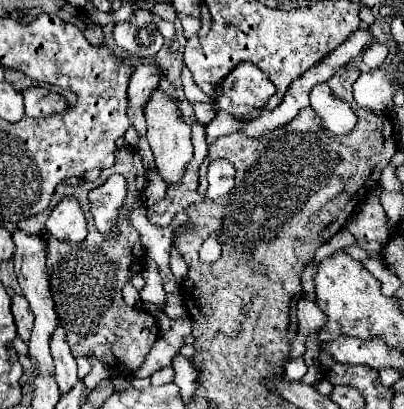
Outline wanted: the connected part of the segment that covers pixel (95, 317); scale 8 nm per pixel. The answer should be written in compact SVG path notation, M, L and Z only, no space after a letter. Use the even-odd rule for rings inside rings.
M132 146L122 148L122 162L118 162L114 168L102 170L102 176L98 182L76 182L76 184L60 182L54 190L48 210L53 209L60 198L76 196L82 210L86 212L88 236L82 242L50 240L48 234L42 231L45 230L45 222L51 211L44 211L26 220L21 220L17 223L17 228L27 234L42 233L40 236L46 236L44 242L46 242L46 268L50 274L50 292L52 292L52 300L56 304L58 320L60 320L62 328L66 330L66 342L70 344L72 354L78 358L78 356L88 356L92 352L100 360L110 364L114 370L128 374L128 376L134 376L140 370L142 362L146 360L150 348L154 346L154 342L158 340L158 334L160 334L160 328L158 328L152 314L148 314L140 308L128 306L122 298L122 286L126 282L130 282L130 278L134 274L144 270L146 254L144 254L144 248L140 244L138 232L127 220L129 213L123 213L123 206L120 208L118 226L116 226L118 236L116 238L104 238L94 226L94 218L90 214L90 202L88 202L88 192L92 188L100 186L110 174L116 174L116 172L120 172L128 180L126 203L129 209L140 206L142 188L146 182L144 180L146 178L146 166L142 162L142 154ZM136 242L138 242L138 254L134 260ZM58 244L60 244L60 250L58 250Z

